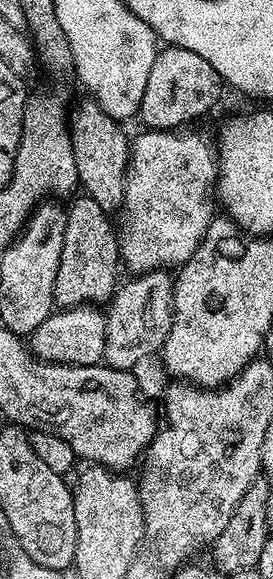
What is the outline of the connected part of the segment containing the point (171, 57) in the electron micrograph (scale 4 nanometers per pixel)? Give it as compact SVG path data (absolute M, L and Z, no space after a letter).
M170 45L164 46L160 50L159 56L153 61L153 70L149 72L149 82L145 84L145 97L139 106L139 115L144 119L148 128L156 131L170 131L182 128L184 125L191 125L194 119L202 117L206 111L211 111L219 103L219 98L225 92L223 78L201 57L198 53L193 53L189 49L181 49Z

